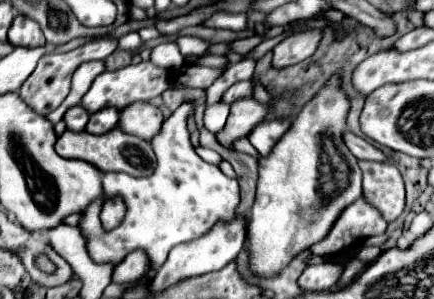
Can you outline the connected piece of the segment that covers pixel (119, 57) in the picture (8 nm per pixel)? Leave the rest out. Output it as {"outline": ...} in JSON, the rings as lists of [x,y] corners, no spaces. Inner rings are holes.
{"outline":[[[116,50],[105,59],[106,70],[115,71],[127,65],[132,61],[131,54],[127,51]]]}

